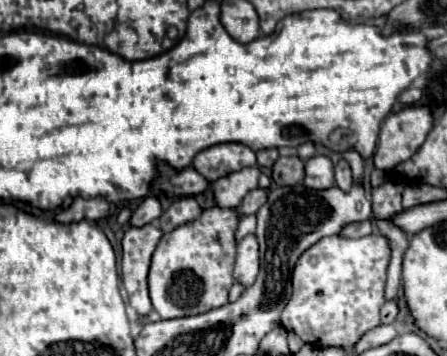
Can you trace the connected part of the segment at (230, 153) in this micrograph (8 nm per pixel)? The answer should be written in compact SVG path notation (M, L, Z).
M219 143L197 153L193 159L195 171L201 173L209 183L255 165L255 153L243 143Z

